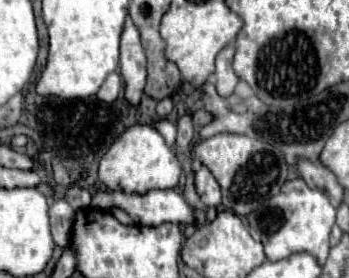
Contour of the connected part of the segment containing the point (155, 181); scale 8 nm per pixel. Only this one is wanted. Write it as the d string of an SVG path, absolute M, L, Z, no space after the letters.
M136 124L128 128L120 138L114 140L114 144L108 148L108 152L100 158L98 178L108 190L126 190L126 192L138 192L146 194L156 188L174 188L178 184L178 178L182 174L182 166L176 160L176 154L172 148L166 146L164 138L154 130L150 124Z

